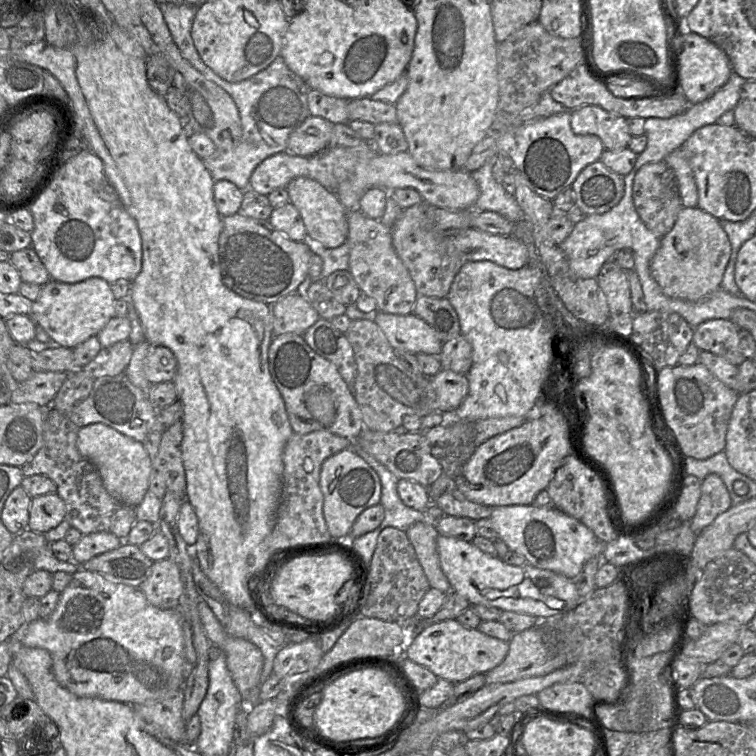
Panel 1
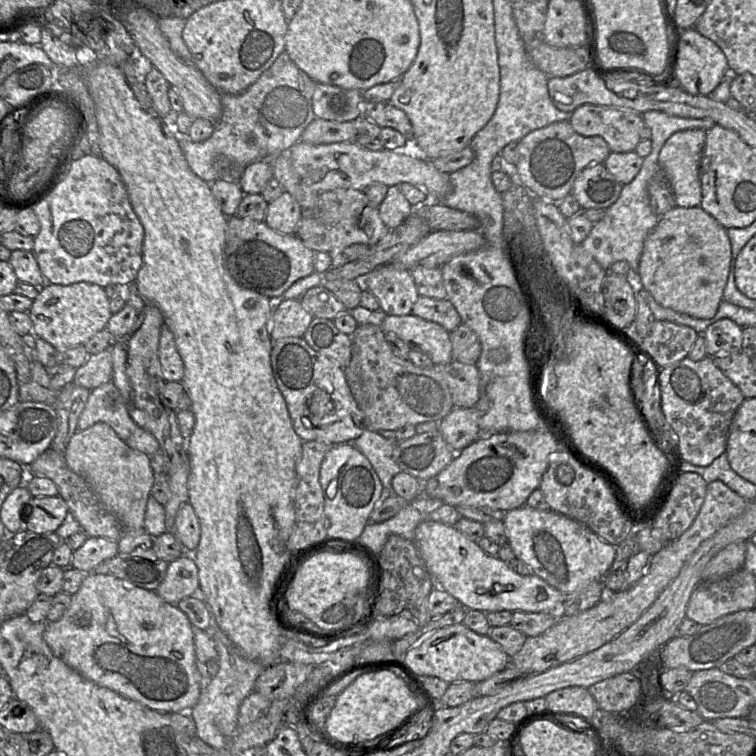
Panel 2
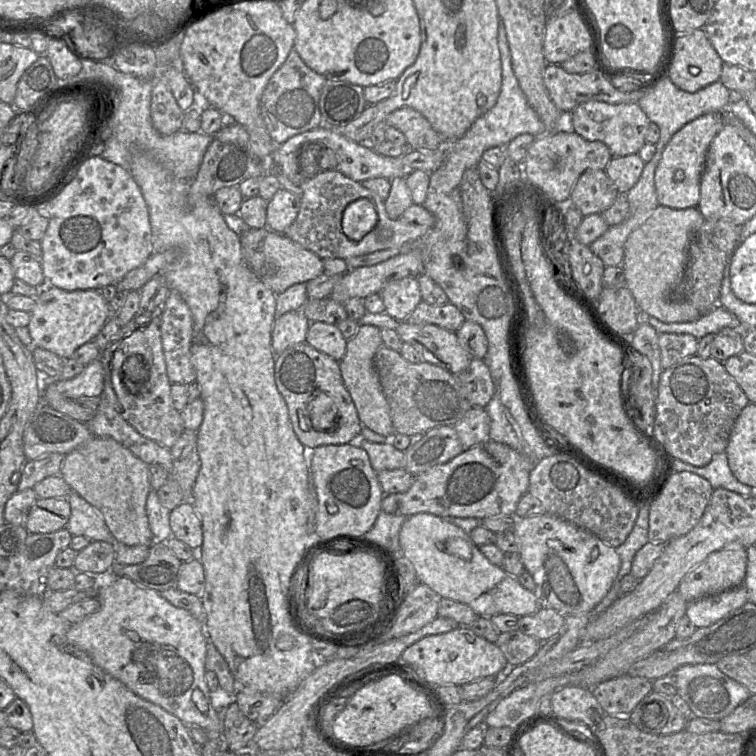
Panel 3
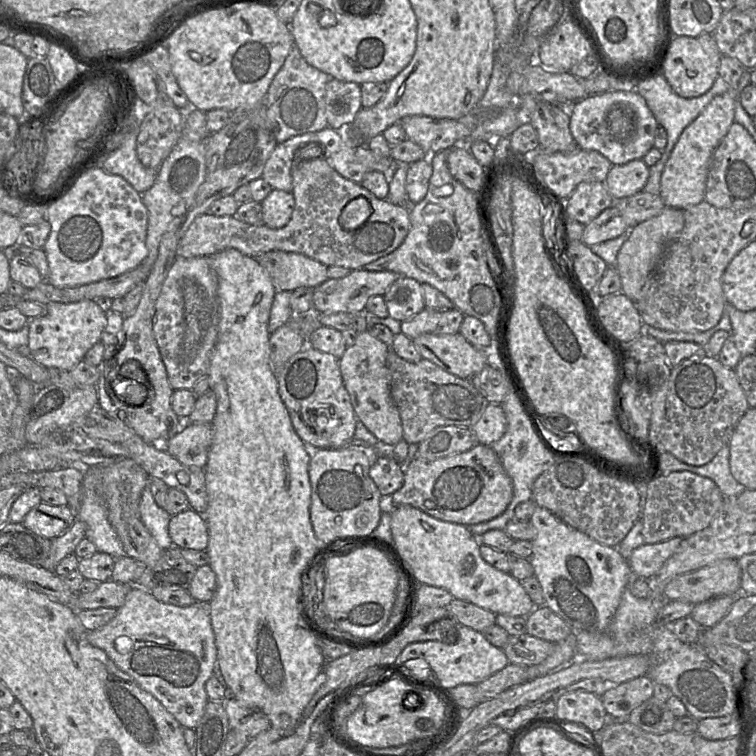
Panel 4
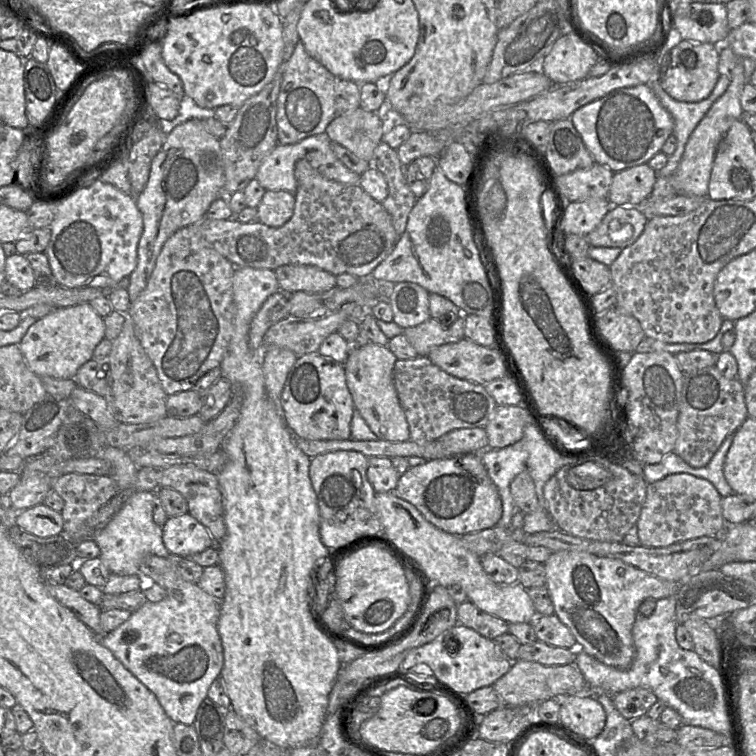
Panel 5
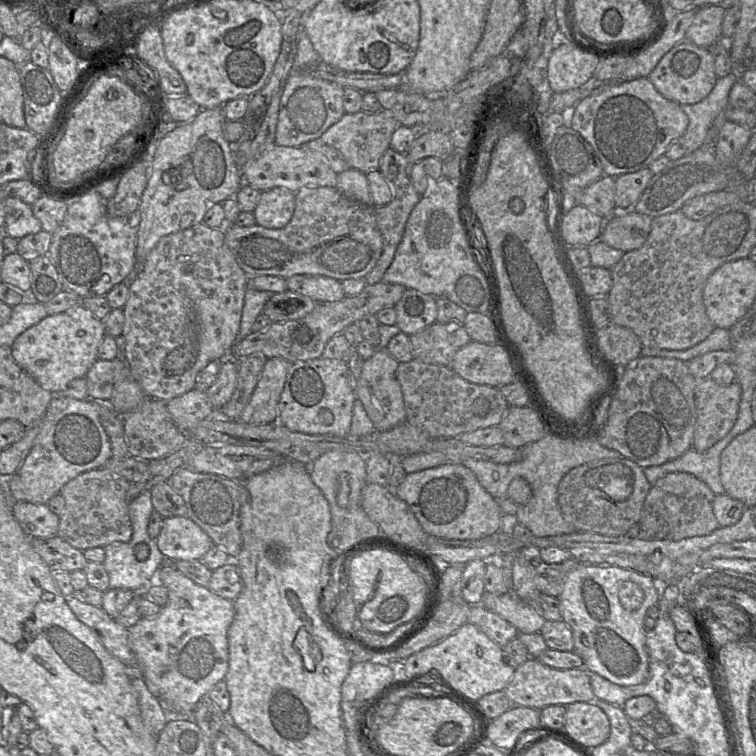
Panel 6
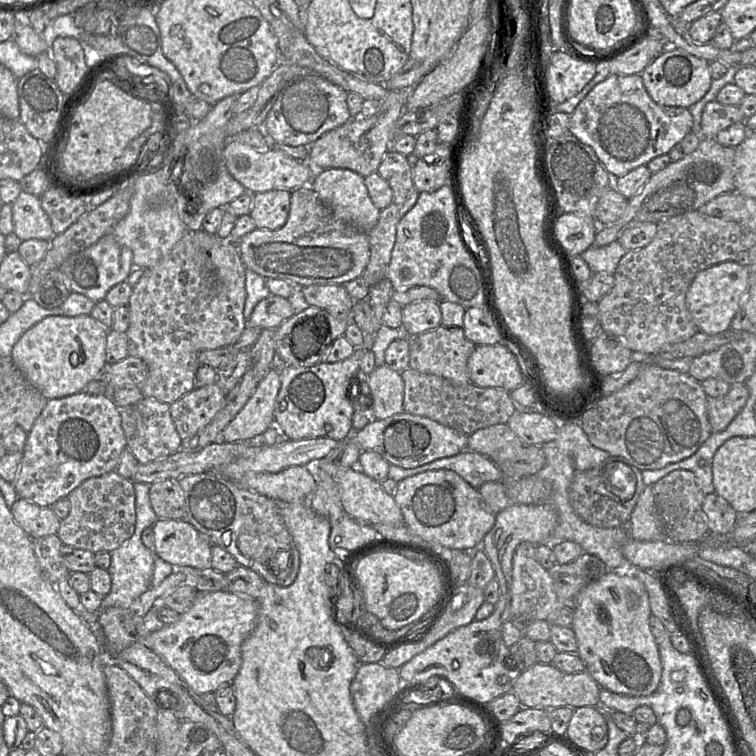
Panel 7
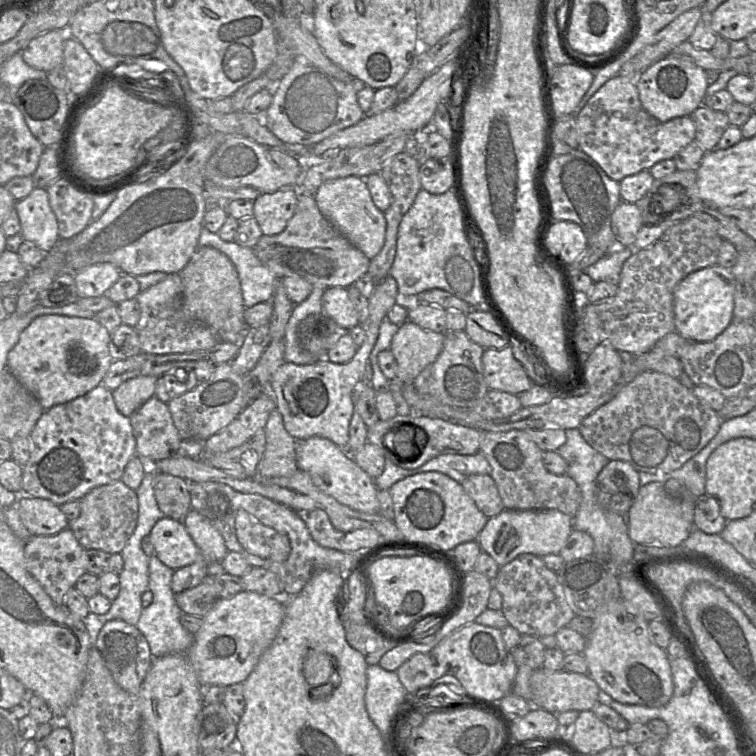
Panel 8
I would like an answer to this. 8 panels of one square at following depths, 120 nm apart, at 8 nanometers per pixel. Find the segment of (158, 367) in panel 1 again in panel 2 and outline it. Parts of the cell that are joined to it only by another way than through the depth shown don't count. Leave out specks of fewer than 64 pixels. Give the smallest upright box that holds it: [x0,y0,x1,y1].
[159,325,184,382]

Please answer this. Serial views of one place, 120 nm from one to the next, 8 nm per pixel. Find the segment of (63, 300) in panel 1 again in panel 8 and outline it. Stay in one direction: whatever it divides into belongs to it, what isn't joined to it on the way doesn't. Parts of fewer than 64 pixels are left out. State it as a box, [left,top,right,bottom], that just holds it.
[7,315,114,410]

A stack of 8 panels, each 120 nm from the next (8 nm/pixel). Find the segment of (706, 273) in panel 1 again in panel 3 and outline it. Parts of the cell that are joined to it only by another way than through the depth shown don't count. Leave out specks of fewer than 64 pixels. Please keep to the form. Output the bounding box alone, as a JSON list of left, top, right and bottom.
[621,205,704,323]

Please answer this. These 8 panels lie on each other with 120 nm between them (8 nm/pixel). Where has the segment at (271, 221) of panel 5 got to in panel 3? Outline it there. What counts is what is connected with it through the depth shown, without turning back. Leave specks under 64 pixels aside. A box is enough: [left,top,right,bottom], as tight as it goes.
[266,188,300,234]

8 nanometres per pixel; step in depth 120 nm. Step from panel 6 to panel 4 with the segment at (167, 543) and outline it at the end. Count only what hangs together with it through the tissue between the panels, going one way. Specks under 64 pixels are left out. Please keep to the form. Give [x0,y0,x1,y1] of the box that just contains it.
[168,508,209,551]

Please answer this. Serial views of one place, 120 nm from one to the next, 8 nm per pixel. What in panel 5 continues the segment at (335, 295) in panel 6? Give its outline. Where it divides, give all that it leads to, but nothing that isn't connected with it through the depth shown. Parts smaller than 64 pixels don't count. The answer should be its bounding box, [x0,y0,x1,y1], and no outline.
[274,265,337,294]

